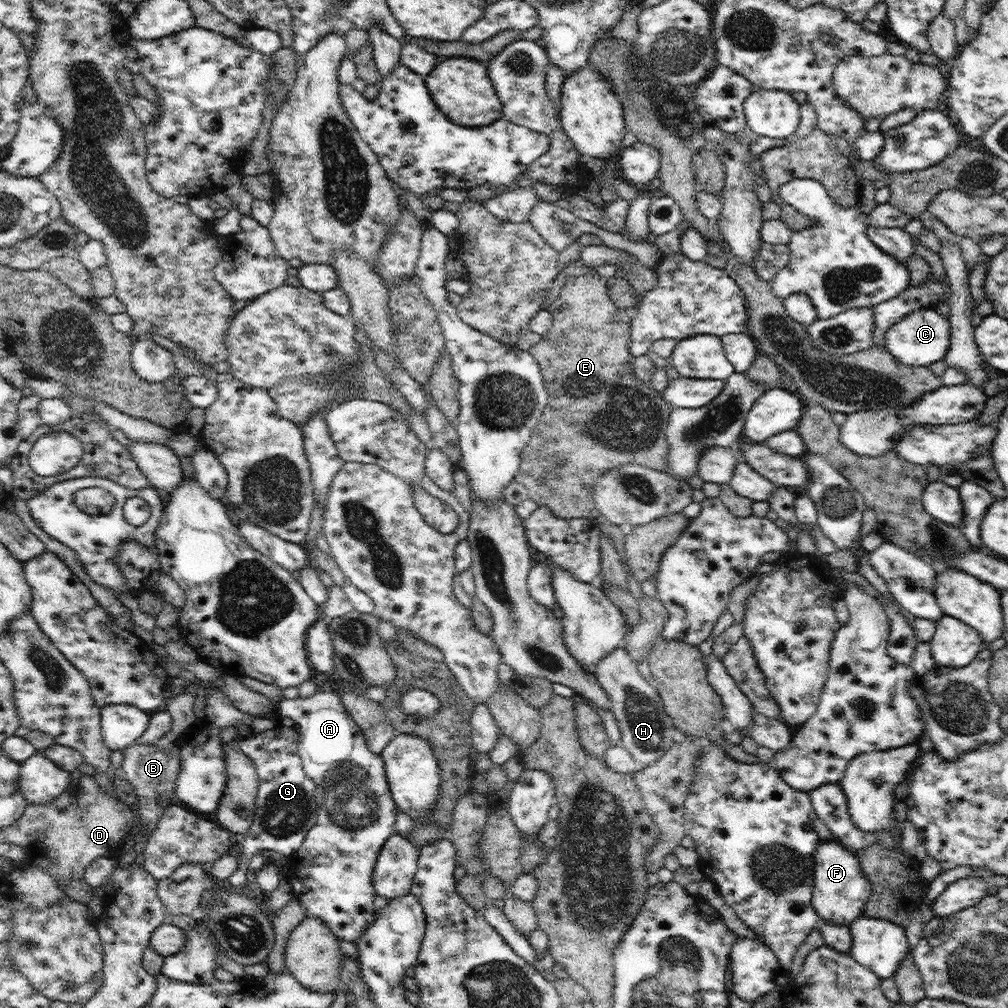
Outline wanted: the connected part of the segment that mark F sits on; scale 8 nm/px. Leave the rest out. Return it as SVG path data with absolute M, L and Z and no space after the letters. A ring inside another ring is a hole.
M820 839L813 853L813 866L812 906L820 919L850 926L856 917L862 917L864 905L872 893L872 888L857 856L849 852L839 841Z

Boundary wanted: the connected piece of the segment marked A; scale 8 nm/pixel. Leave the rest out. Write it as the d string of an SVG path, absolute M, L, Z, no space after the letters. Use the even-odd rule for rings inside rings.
M316 690L310 697L283 698L277 704L280 714L292 719L299 727L296 754L306 777L314 782L320 799L316 823L306 833L300 849L290 856L286 876L292 886L294 900L306 910L307 917L322 920L338 939L354 943L376 919L374 898L377 894L373 885L373 870L386 839L396 832L394 822L399 809L389 790L383 759L369 750L362 730L343 706L336 690Z

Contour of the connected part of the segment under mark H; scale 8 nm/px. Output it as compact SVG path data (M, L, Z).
M619 646L596 664L594 672L598 684L612 700L609 710L614 713L620 727L620 746L632 755L638 766L659 760L675 744L673 737L677 729L670 716L667 716L662 698L653 683L640 674L638 662L623 646Z

